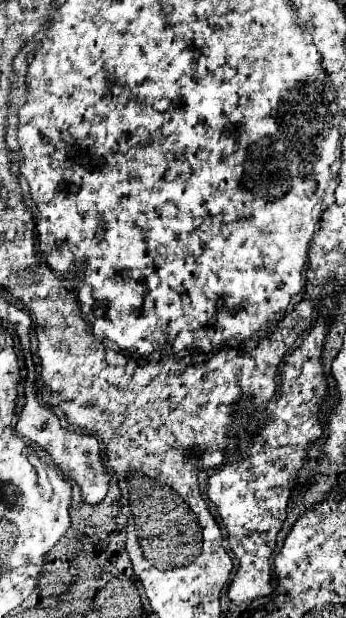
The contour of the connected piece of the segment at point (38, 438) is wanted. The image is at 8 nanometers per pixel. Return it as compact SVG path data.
M35 391L25 393L25 399L27 399L27 403L25 403L25 407L23 407L21 415L19 415L17 431L23 437L27 437L29 441L37 443L43 451L47 451L51 455L53 463L61 469L61 473L67 479L73 479L73 481L79 483L81 495L83 495L85 503L91 503L91 505L101 503L105 499L107 491L109 491L109 479L111 477L109 477L107 469L101 463L99 441L95 437L91 437L91 435L79 435L79 433L71 433L71 431L63 429L59 425L57 415L51 409L47 409L47 407L43 407L43 405L37 403Z

